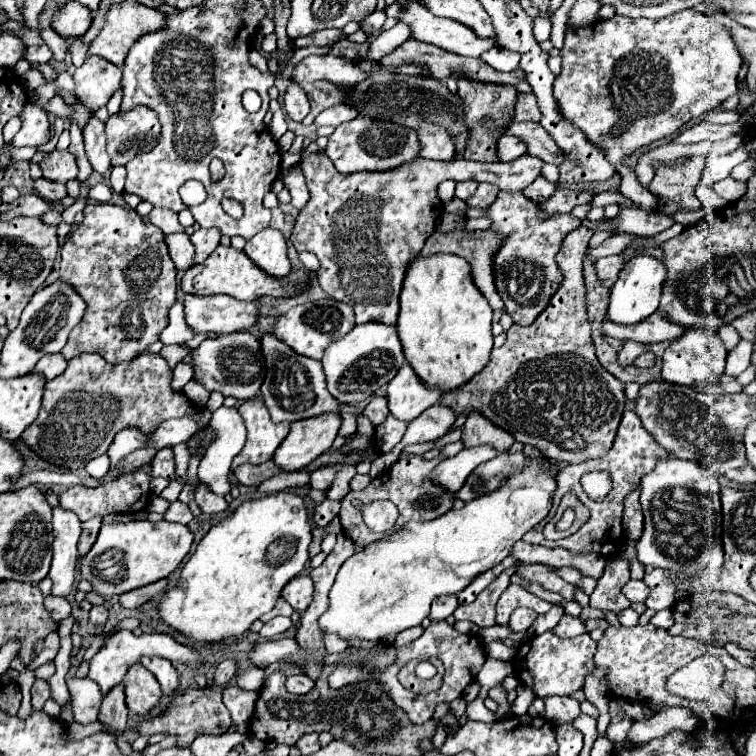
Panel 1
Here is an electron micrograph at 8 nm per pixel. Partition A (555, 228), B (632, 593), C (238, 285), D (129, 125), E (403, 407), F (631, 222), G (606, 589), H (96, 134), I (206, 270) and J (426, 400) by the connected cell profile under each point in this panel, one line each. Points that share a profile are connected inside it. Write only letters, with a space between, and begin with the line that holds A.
A
B
C I
D
E J
F
G
H

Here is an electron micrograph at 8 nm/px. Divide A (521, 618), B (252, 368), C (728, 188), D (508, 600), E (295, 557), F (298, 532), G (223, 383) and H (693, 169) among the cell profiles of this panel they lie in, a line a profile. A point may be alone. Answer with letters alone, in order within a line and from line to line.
A
B G
C
D
E F
H

